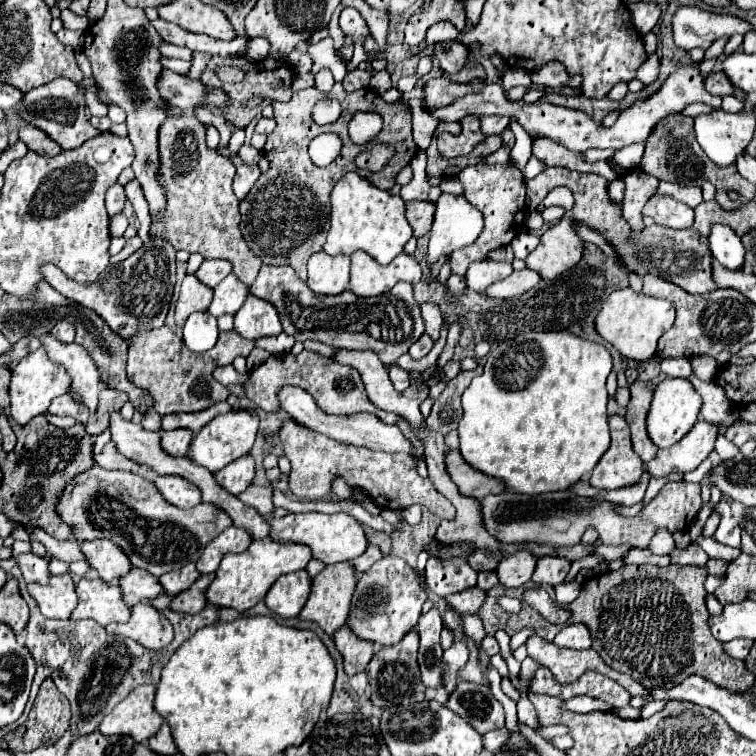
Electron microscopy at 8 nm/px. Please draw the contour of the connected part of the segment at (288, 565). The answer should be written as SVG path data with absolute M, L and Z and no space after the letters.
M262 538L250 544L250 548L242 554L226 554L220 562L220 568L216 570L216 578L206 588L206 600L212 606L218 608L234 608L238 612L246 612L252 606L256 606L270 586L282 576L290 572L298 572L306 568L310 562L310 548L304 544L278 544L270 538Z

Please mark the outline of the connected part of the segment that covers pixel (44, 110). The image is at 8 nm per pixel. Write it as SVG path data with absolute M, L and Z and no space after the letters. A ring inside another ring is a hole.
M58 78L58 80L52 80L50 84L42 84L38 88L32 88L24 96L24 100L22 100L20 108L16 110L16 114L24 122L36 126L46 136L50 136L58 146L62 146L62 150L72 150L72 148L78 148L86 140L100 134L96 128L92 128L92 124L88 122L88 118L84 114L84 105L86 103L83 94L80 94L83 92L84 86L82 84L76 84L76 82L66 80L66 78ZM68 92L77 92L77 95L81 95L81 98L74 98L76 96L73 96L68 102Z

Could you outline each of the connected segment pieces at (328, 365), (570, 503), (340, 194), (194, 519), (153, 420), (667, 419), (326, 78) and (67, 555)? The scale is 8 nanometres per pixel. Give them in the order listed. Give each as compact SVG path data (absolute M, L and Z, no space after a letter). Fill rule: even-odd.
M302 350L298 356L294 356L294 354L270 356L264 364L260 364L256 370L250 372L250 378L244 382L244 392L264 412L278 412L280 410L278 392L284 386L304 388L306 392L312 394L318 408L324 410L326 414L350 416L350 414L358 414L358 412L368 412L368 414L376 414L386 424L396 424L400 420L400 416L396 416L392 412L384 412L368 400L364 384L362 384L360 376L354 368L338 364L334 360L328 360L328 358L322 358L310 350Z
M670 482L666 484L658 496L636 516L622 518L616 514L616 504L594 498L568 496L566 492L554 492L554 496L518 496L514 492L502 492L496 496L484 496L480 502L484 528L502 544L512 542L536 542L536 544L554 544L554 546L570 546L578 544L586 526L594 526L600 534L600 542L608 546L618 544L634 544L636 548L648 548L650 538L656 528L668 528L674 532L676 528L684 530L690 526L694 516L698 514L700 502L700 484L690 482Z
M348 172L338 180L332 190L332 214L330 232L324 244L324 252L330 256L352 254L356 250L366 252L378 264L390 264L412 238L412 228L406 220L406 202L400 196L392 196L386 190L374 188L356 172Z
M100 466L74 476L58 496L54 510L72 528L76 540L106 538L124 550L134 568L148 570L152 576L196 562L202 548L230 526L230 516L220 508L210 508L210 504L198 504L190 510L174 508L162 500L154 482L132 472L104 470ZM208 522L212 522L212 536L206 530Z
M146 412L146 414L142 414L142 418L140 418L140 424L146 428L146 430L156 430L156 432L160 432L160 418L156 416L156 412Z
M666 378L664 382L660 382L654 390L654 396L650 402L650 412L646 416L646 430L648 430L650 440L658 448L670 448L678 440L682 440L686 436L686 432L690 432L690 428L698 420L700 404L702 404L700 396L694 392L692 384L686 378Z
M324 68L324 70L320 70L318 74L316 74L316 84L314 84L320 92L330 92L332 90L332 86L334 86L334 76L332 76L332 72L328 70L328 68Z
M30 528L30 538L32 540L40 540L50 556L56 556L64 562L74 562L74 560L82 560L82 554L78 552L78 542L72 540L56 540L52 536L48 536L42 528Z

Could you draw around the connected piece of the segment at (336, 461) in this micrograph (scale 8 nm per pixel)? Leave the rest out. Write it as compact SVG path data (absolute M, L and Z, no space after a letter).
M286 422L280 430L280 440L286 450L286 458L292 464L290 472L290 490L298 498L306 500L324 500L332 494L332 480L344 478L350 488L358 488L368 494L368 498L382 510L404 510L412 504L426 506L432 514L452 520L454 506L432 488L428 478L418 476L414 460L406 452L376 452L368 448L358 448L352 444L336 442L324 434L312 432L296 422Z

